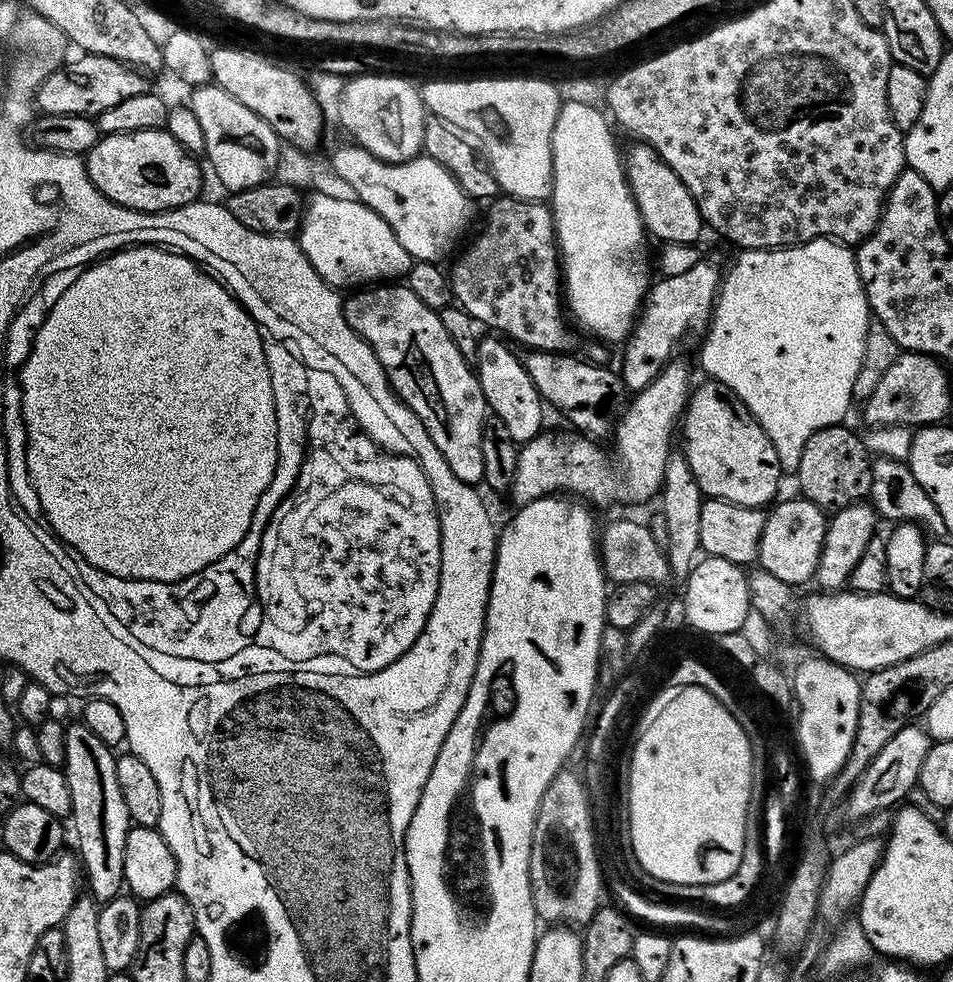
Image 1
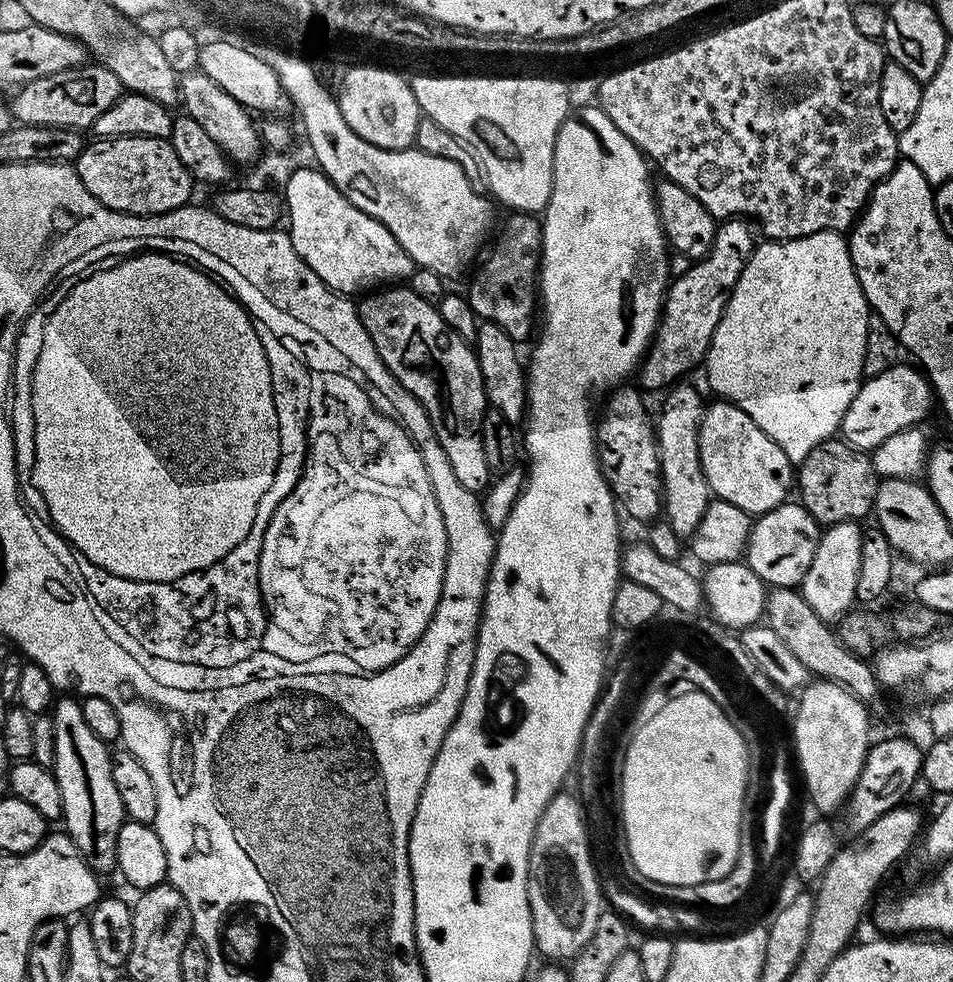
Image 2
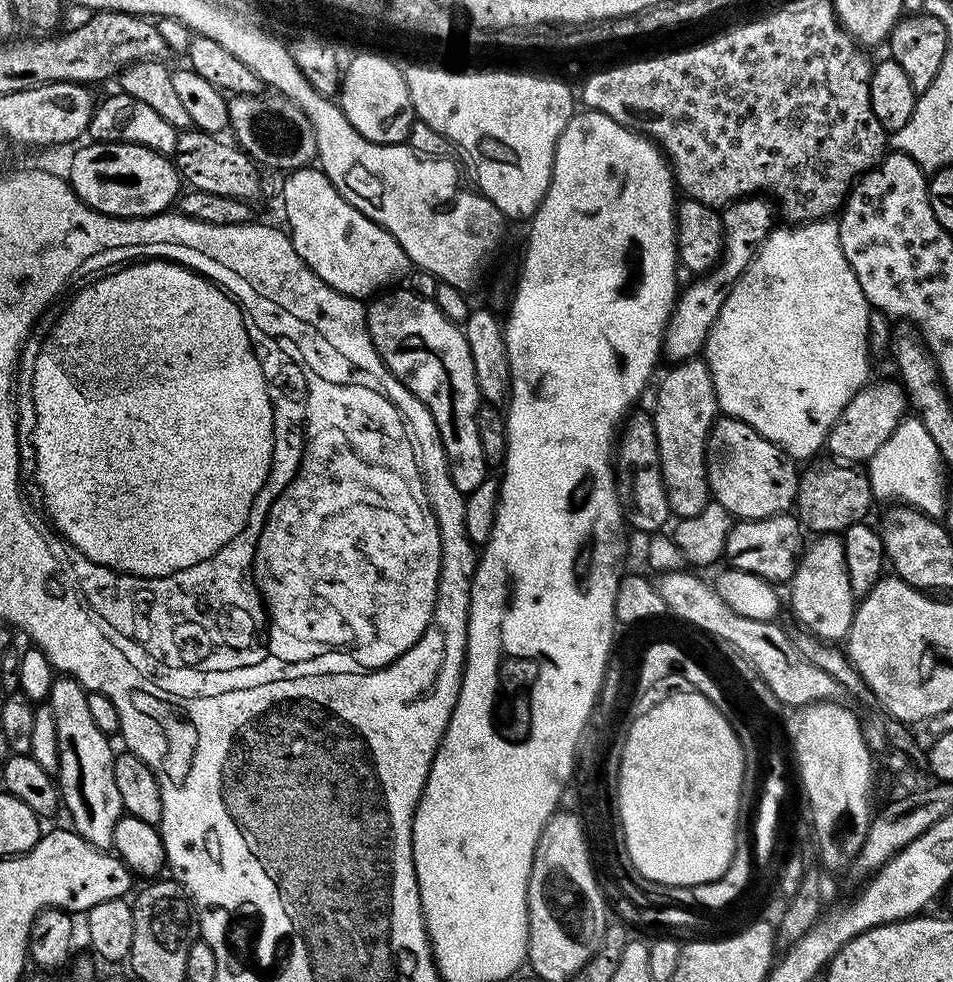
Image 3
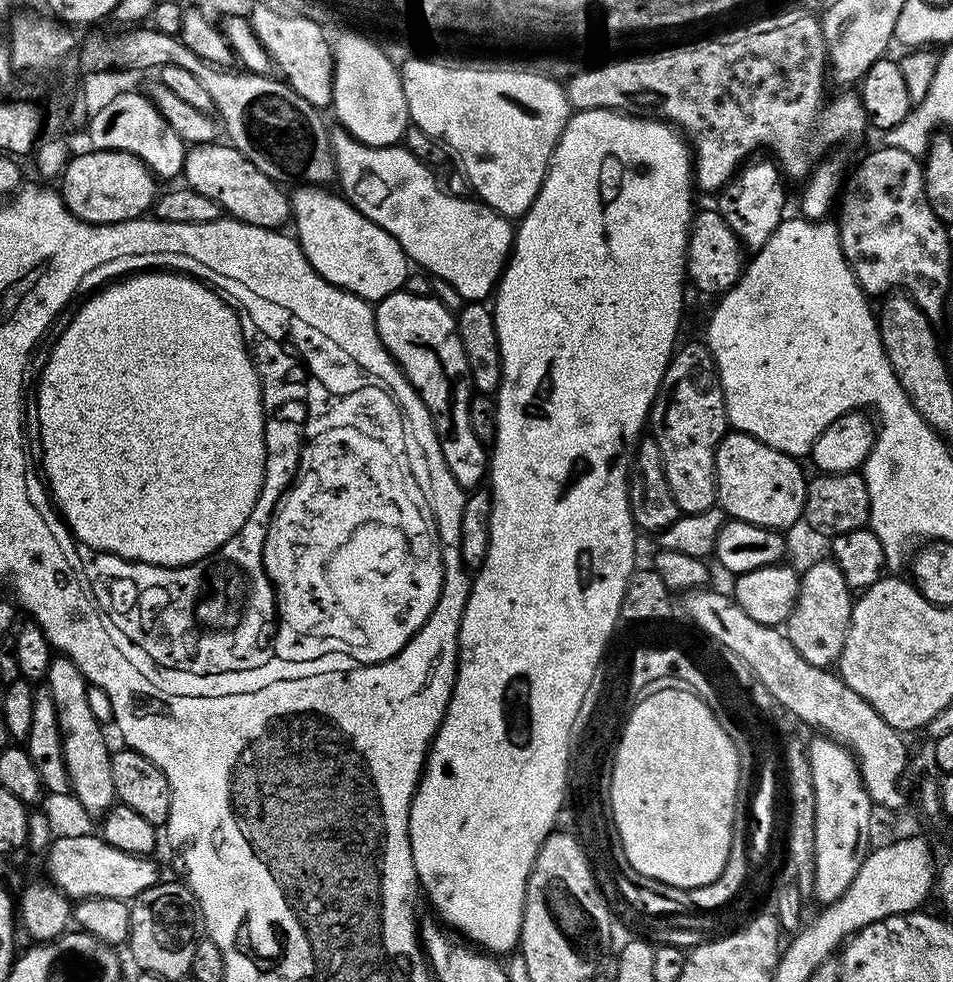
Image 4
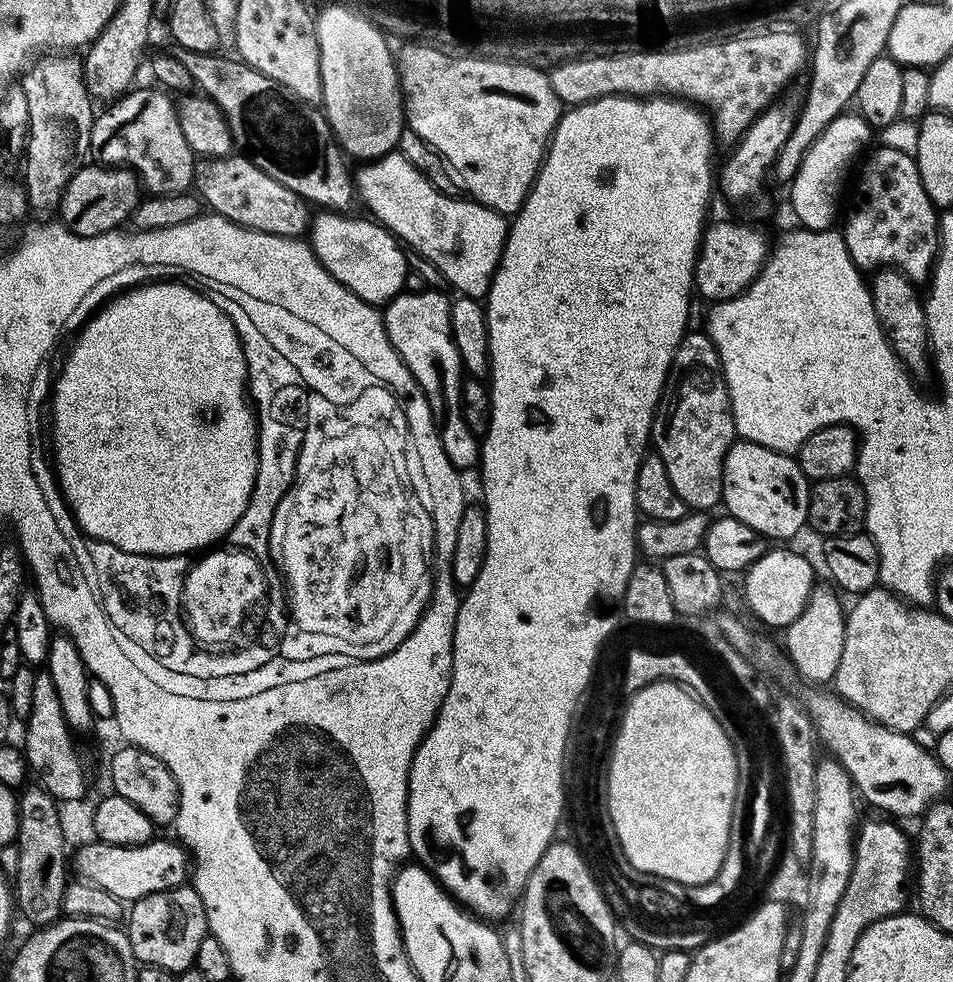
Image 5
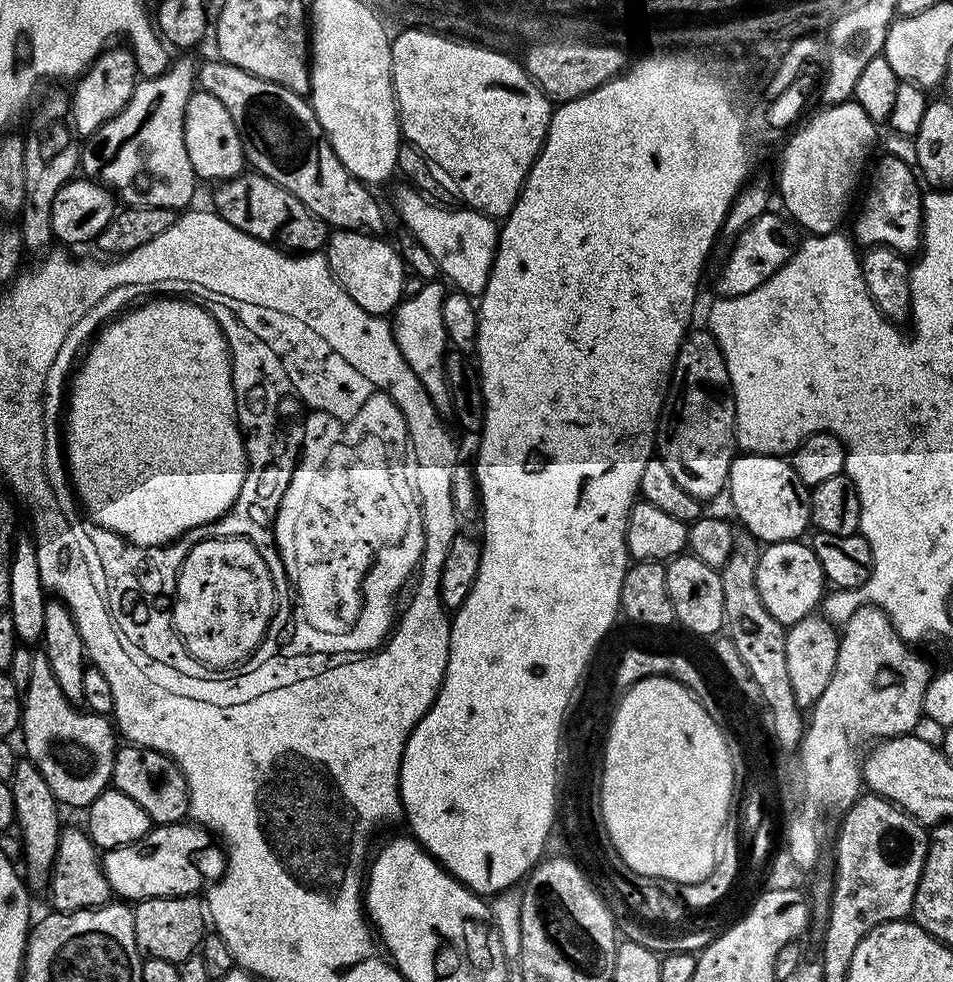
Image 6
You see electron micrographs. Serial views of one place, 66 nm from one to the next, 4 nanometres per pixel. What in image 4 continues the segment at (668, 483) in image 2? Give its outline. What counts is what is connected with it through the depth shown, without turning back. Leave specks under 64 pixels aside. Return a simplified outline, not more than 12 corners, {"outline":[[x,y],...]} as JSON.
{"outline":[[681,345],[649,413],[681,513],[717,503],[713,354]]}

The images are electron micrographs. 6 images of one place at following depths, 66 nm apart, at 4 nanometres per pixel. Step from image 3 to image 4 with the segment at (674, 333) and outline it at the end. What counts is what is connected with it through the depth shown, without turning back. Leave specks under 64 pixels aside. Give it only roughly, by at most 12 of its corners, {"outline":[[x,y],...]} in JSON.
{"outline":[[771,159],[749,161],[721,188],[716,211],[759,252],[786,214]]}

